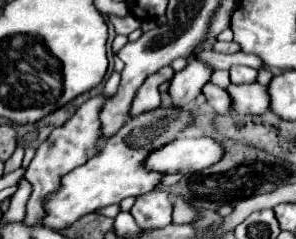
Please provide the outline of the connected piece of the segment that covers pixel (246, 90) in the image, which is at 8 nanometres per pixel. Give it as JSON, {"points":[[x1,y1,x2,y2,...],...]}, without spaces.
{"points":[[241,84,241,86,227,86,227,94,231,98,231,112,255,112,263,114,269,108,269,96,265,92,265,86,253,84]]}

